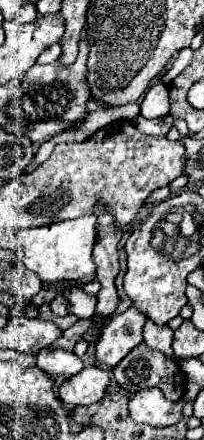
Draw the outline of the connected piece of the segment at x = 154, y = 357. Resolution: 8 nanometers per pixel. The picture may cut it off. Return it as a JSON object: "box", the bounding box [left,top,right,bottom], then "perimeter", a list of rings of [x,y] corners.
{"box":[112,343,184,401],"perimeter":[[[146,343],[136,345],[112,371],[118,385],[128,393],[158,387],[168,401],[180,401],[184,397],[184,373],[180,365]]]}

